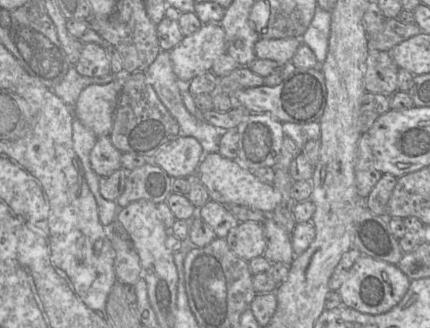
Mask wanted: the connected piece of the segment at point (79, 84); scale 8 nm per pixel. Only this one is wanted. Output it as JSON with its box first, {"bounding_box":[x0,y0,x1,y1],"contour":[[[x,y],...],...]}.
{"bounding_box":[51,65,116,111],"contour":[[[70,65],[62,81],[51,89],[72,111],[81,91],[91,84],[106,84],[113,81],[116,76],[109,73],[104,76],[88,77],[79,74],[73,65]]]}

